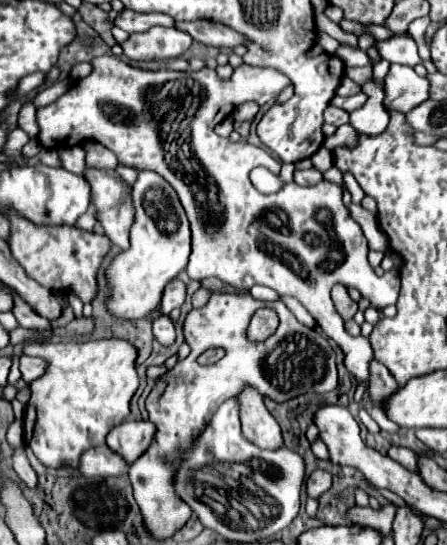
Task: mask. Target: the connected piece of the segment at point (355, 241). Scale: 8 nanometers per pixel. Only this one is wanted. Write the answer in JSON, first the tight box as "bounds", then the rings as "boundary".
{"bounds":[36,55,400,381],"boundary":[[[114,55],[94,57],[94,59],[90,61],[90,65],[92,65],[92,73],[90,73],[90,75],[86,75],[84,79],[78,79],[78,81],[76,81],[62,97],[58,97],[54,103],[50,103],[50,105],[46,105],[46,107],[40,107],[40,109],[36,111],[36,123],[38,123],[38,129],[40,129],[40,131],[38,131],[38,141],[40,141],[40,145],[46,147],[46,149],[62,149],[62,147],[68,147],[68,143],[66,143],[68,137],[74,137],[74,141],[80,141],[80,139],[94,139],[94,141],[102,143],[104,147],[112,149],[112,151],[116,153],[120,165],[126,165],[126,167],[132,167],[132,169],[150,169],[150,171],[156,171],[158,175],[162,175],[162,177],[174,187],[174,191],[178,193],[178,199],[180,199],[180,203],[182,203],[182,207],[184,207],[184,211],[186,211],[186,217],[188,217],[188,221],[190,221],[190,231],[192,231],[192,253],[190,253],[190,261],[188,261],[188,277],[194,279],[194,281],[204,281],[204,279],[208,279],[208,277],[216,277],[216,279],[220,279],[220,281],[224,281],[224,283],[228,283],[228,285],[232,285],[232,287],[236,287],[236,289],[244,289],[244,291],[252,289],[254,285],[264,285],[264,287],[274,289],[280,297],[284,297],[284,295],[296,297],[296,299],[308,309],[308,313],[316,319],[316,323],[320,325],[320,329],[324,331],[324,335],[328,335],[332,341],[336,341],[336,343],[340,345],[340,349],[344,351],[344,365],[346,365],[346,369],[348,369],[356,379],[368,381],[368,379],[370,379],[370,361],[374,359],[370,341],[368,341],[366,337],[350,337],[350,335],[346,333],[346,329],[344,329],[344,319],[338,315],[338,311],[334,309],[334,305],[332,305],[332,301],[330,301],[330,289],[332,289],[336,283],[352,285],[352,287],[356,287],[363,298],[370,299],[370,303],[373,307],[382,310],[386,305],[394,305],[394,303],[396,303],[398,291],[400,291],[400,275],[396,277],[396,273],[392,275],[392,271],[390,271],[390,273],[378,277],[378,275],[374,273],[374,269],[370,267],[370,263],[368,263],[368,259],[366,259],[366,255],[368,255],[368,241],[366,241],[366,237],[364,237],[360,225],[350,217],[346,205],[342,203],[342,189],[340,189],[336,183],[320,181],[320,183],[314,185],[314,187],[300,187],[298,183],[292,181],[292,183],[286,183],[286,185],[284,185],[278,193],[274,193],[274,195],[262,195],[262,193],[252,185],[252,181],[250,181],[250,177],[248,177],[250,171],[252,171],[254,167],[258,167],[258,165],[264,165],[264,167],[270,169],[274,175],[278,175],[278,173],[280,173],[280,161],[278,161],[278,159],[272,159],[264,149],[258,149],[258,147],[248,145],[248,143],[232,143],[230,139],[224,139],[224,137],[220,137],[220,135],[214,133],[214,125],[220,123],[222,119],[226,119],[226,117],[234,111],[236,105],[240,105],[240,103],[244,103],[244,101],[256,101],[256,103],[264,105],[266,101],[276,99],[276,97],[282,93],[284,87],[292,85],[292,81],[290,81],[282,71],[276,71],[276,69],[272,69],[272,67],[252,67],[252,65],[246,65],[246,63],[242,63],[242,65],[234,71],[234,75],[232,75],[230,81],[218,79],[216,71],[214,71],[214,69],[208,69],[208,67],[204,67],[204,69],[200,69],[200,71],[168,71],[168,69],[144,71],[144,69],[138,69],[138,67],[132,67],[132,65],[124,63],[124,61],[120,61],[120,59],[114,57]]]}

